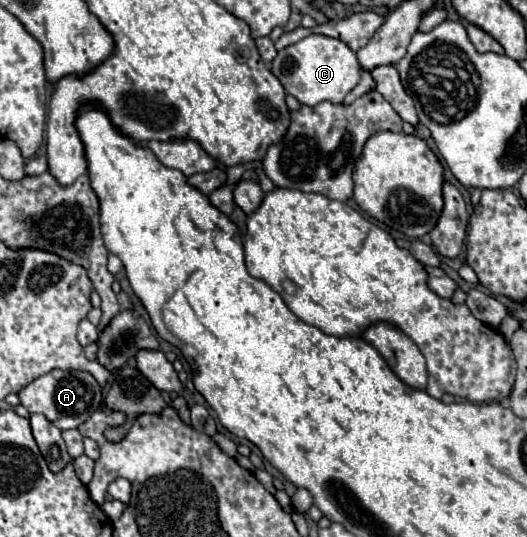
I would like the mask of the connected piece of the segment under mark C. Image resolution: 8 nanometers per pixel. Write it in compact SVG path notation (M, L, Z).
M308 35L302 41L278 51L270 69L284 85L286 93L294 95L304 105L318 105L322 101L342 103L344 97L358 85L362 73L356 53L340 39L326 35Z

